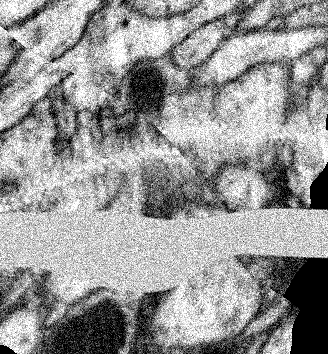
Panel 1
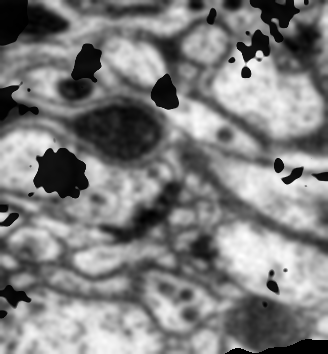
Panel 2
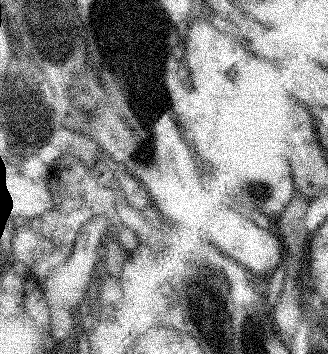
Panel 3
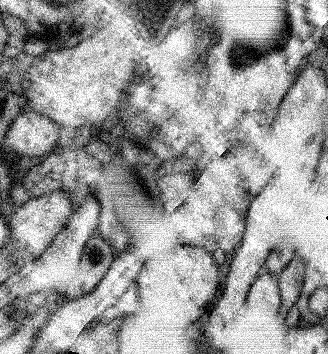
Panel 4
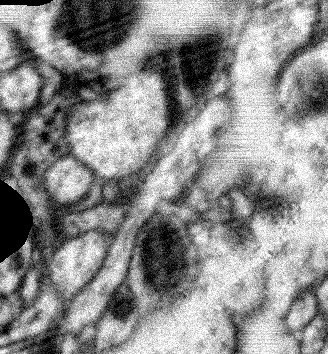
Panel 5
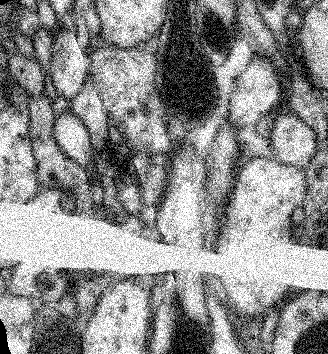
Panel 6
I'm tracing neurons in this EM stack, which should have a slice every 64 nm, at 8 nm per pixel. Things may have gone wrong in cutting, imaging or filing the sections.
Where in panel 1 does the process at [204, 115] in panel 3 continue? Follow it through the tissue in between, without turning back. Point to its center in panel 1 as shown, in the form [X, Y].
[209, 299]

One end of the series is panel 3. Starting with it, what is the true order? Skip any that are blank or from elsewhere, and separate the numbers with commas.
3, 6, 2, 5, 4, 1

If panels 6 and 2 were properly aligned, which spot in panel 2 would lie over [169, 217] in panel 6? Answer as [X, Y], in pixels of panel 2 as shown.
[230, 183]

